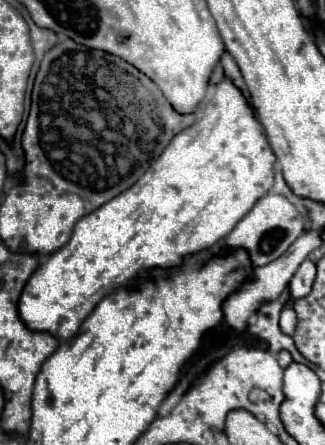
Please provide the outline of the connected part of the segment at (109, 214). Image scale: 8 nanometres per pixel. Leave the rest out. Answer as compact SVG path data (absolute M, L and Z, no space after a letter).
M225 77L215 85L213 95L199 113L199 119L171 139L145 175L97 211L81 217L69 243L55 251L29 277L29 283L19 299L21 319L25 319L25 325L33 327L33 331L49 331L59 339L73 337L95 305L119 285L133 281L141 269L177 267L187 253L209 249L227 237L229 231L233 231L233 227L251 211L257 199L273 193L273 167L275 155L265 137L263 125L255 117L249 99L229 77Z

